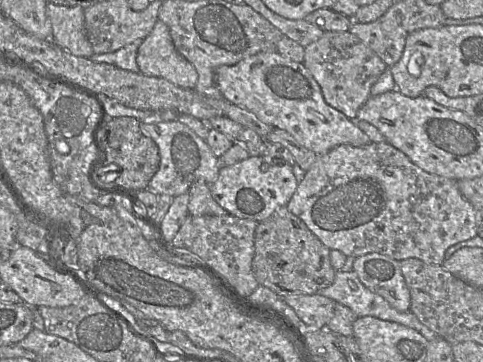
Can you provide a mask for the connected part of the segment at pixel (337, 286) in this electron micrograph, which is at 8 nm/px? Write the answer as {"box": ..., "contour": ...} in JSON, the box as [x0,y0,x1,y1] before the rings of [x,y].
{"box":[316,256,438,341],"contour":[[[347,256],[340,271],[336,271],[333,283],[316,294],[323,295],[350,308],[357,317],[372,316],[382,320],[399,323],[418,331],[428,341],[438,335],[423,325],[409,310],[400,312],[383,297],[366,288],[353,271],[355,257]]]}

